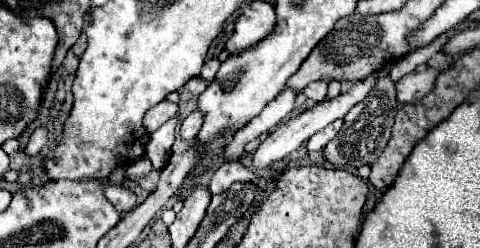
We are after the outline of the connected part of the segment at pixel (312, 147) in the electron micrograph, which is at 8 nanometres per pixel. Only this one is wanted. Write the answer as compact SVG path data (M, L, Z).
M338 120L338 122L332 122L330 126L326 126L324 130L320 130L318 134L314 134L310 140L308 140L308 150L310 152L316 152L316 150L322 150L336 134L338 134L338 130L340 130L340 126L342 126L342 120Z

